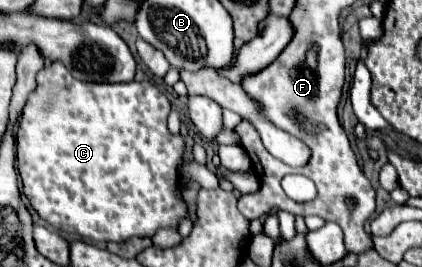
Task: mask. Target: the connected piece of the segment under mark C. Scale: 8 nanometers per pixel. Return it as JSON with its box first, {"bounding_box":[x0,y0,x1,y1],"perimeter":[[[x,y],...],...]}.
{"bounding_box":[18,63,186,241],"perimeter":[[[52,63],[46,69],[42,69],[38,73],[38,87],[36,91],[28,97],[24,111],[22,111],[22,119],[18,123],[18,169],[20,169],[20,177],[24,183],[24,195],[28,197],[32,209],[44,219],[48,221],[54,229],[66,231],[66,233],[76,233],[82,235],[90,241],[126,241],[130,237],[144,237],[144,235],[154,235],[158,227],[176,227],[178,219],[186,215],[186,203],[182,199],[176,197],[176,187],[178,187],[178,165],[184,153],[184,141],[180,135],[170,135],[168,127],[166,127],[166,119],[170,113],[170,103],[168,99],[158,91],[158,87],[154,87],[152,83],[138,83],[138,81],[130,81],[130,83],[118,83],[118,85],[110,85],[110,83],[100,83],[100,85],[92,85],[92,83],[84,83],[84,81],[76,81],[62,65]]]}

